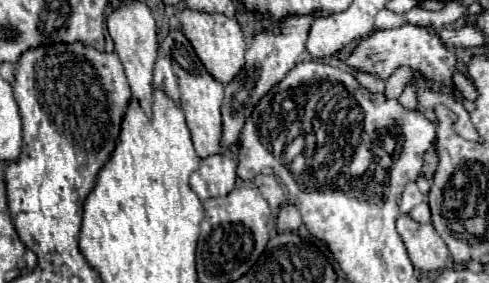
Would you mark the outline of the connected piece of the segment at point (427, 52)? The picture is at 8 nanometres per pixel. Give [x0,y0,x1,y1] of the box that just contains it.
[346,24,456,86]

